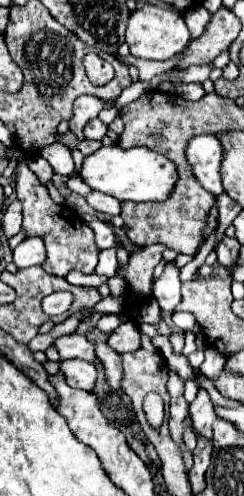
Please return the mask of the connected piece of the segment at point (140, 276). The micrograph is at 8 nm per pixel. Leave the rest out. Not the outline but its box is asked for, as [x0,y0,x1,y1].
[119,244,165,306]

